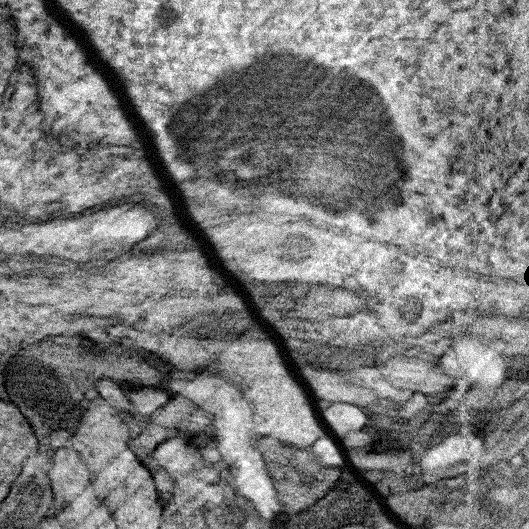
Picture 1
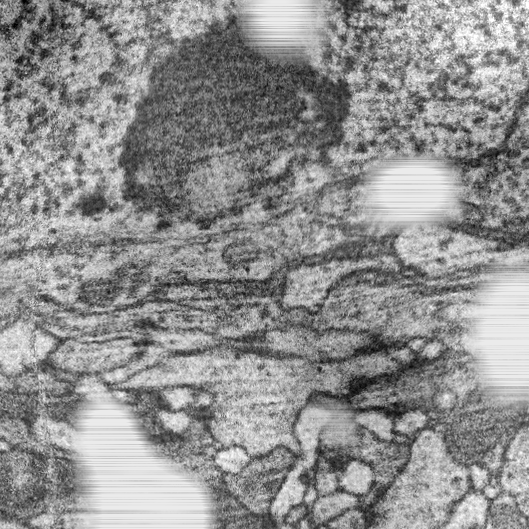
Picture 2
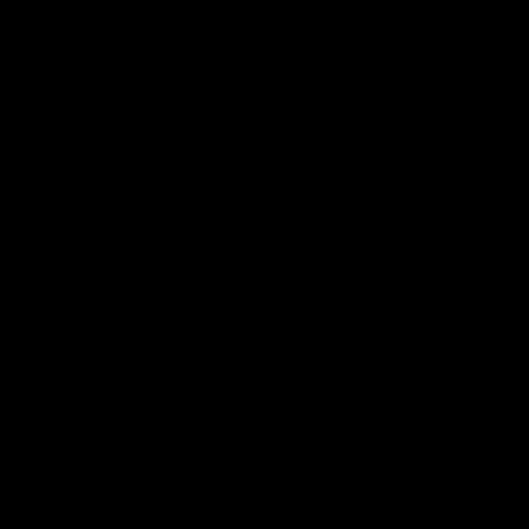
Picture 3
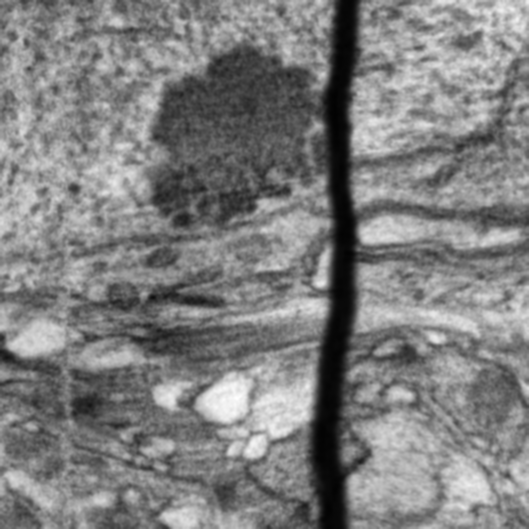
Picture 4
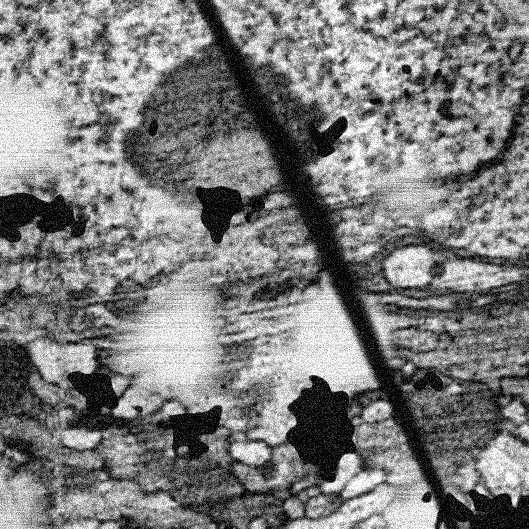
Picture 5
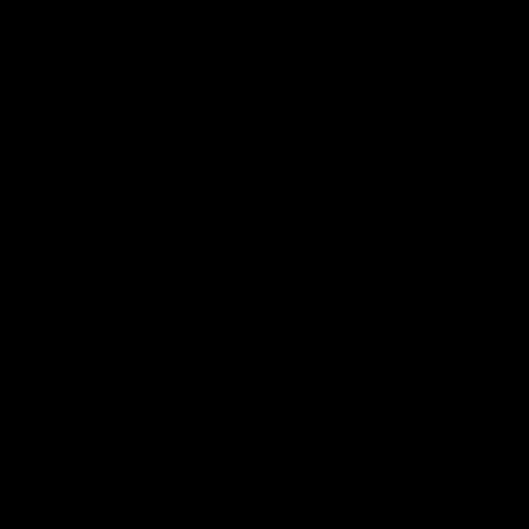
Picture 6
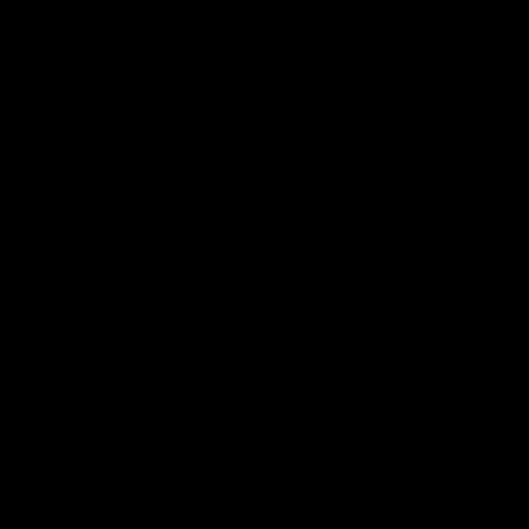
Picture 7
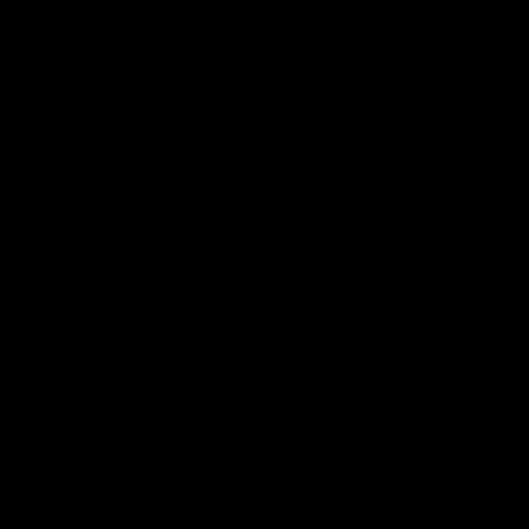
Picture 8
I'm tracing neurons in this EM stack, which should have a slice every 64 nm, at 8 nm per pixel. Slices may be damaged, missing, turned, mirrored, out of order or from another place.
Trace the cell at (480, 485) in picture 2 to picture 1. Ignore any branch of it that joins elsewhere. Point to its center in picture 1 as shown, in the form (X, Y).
(60, 439)

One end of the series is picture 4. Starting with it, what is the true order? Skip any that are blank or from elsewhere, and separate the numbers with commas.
4, 1, 2, 5

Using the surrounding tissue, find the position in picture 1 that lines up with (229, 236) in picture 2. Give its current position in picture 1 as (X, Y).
(305, 226)

